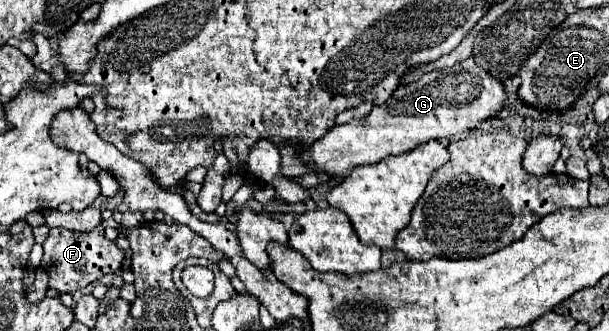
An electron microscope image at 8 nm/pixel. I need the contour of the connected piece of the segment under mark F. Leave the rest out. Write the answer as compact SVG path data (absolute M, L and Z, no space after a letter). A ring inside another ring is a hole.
M97 226L85 233L74 232L65 228L51 228L49 236L43 244L45 254L41 268L49 272L49 286L59 292L75 292L83 290L93 280L113 274L121 268L123 262L123 250L115 246L115 242L109 242L103 234L103 226Z

